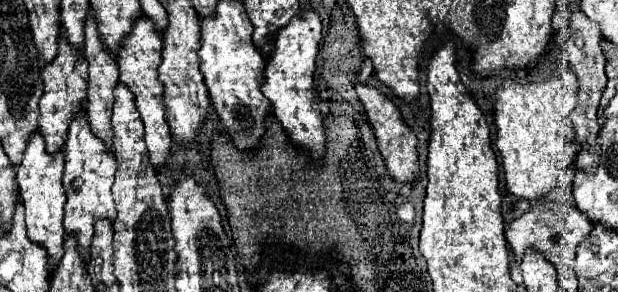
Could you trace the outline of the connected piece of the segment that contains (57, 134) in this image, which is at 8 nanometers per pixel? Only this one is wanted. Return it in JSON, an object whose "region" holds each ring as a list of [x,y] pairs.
{"region":[[[60,34],[58,38],[58,56],[54,58],[52,64],[48,64],[42,70],[42,78],[44,78],[44,94],[40,98],[40,134],[44,136],[46,152],[56,154],[66,144],[70,122],[76,118],[80,110],[86,108],[86,86],[88,86],[88,62],[84,54],[76,52],[76,48],[72,48],[66,42],[64,34]]]}

